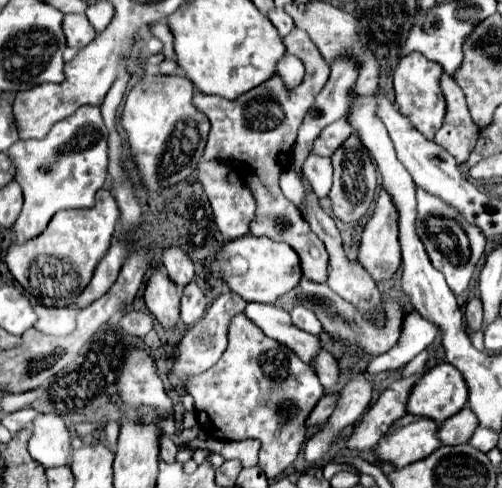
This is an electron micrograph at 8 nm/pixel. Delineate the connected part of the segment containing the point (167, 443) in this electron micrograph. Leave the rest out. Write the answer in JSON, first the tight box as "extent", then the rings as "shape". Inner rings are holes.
{"extent":[160,436,176,464],"shape":[[[166,436],[162,438],[162,444],[160,444],[160,460],[170,462],[170,464],[176,462],[176,444]]]}

